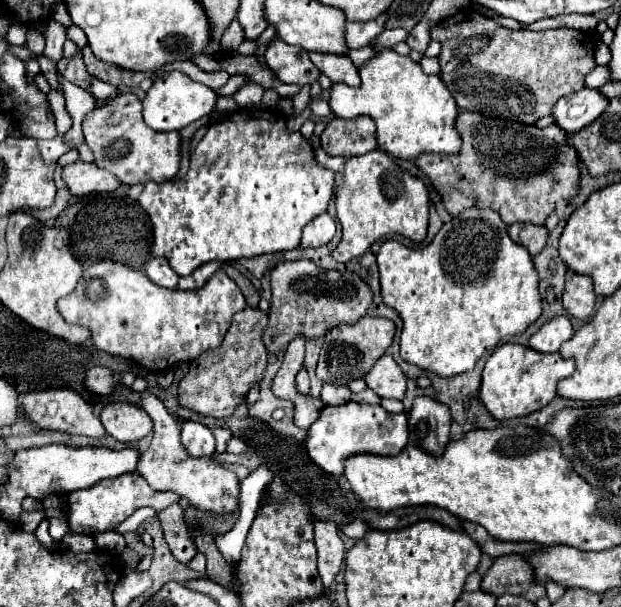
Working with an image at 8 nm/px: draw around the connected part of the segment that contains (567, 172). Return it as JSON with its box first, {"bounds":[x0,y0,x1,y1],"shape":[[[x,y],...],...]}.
{"bounds":[416,111,580,225],"shape":[[[460,111],[456,127],[462,137],[458,155],[422,155],[416,165],[442,193],[450,215],[464,209],[494,209],[506,225],[526,221],[544,225],[558,199],[574,199],[580,191],[578,151],[568,143],[568,133],[556,125],[538,129],[516,121],[492,119],[472,111]]]}

